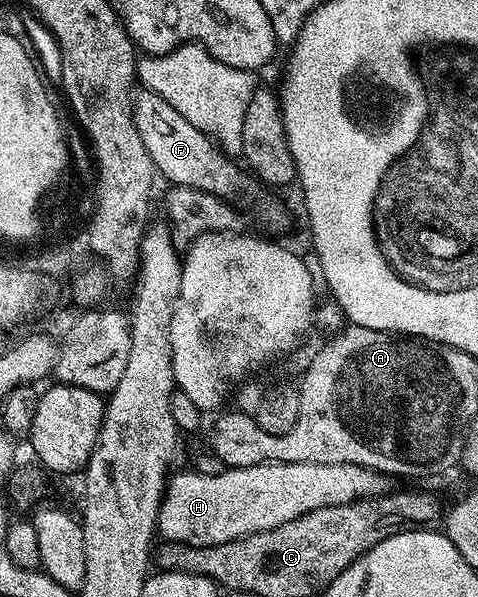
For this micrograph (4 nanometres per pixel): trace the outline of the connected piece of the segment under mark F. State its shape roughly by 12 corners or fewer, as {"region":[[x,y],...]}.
{"region":[[159,93],[131,110],[156,174],[232,203],[261,189]]}

